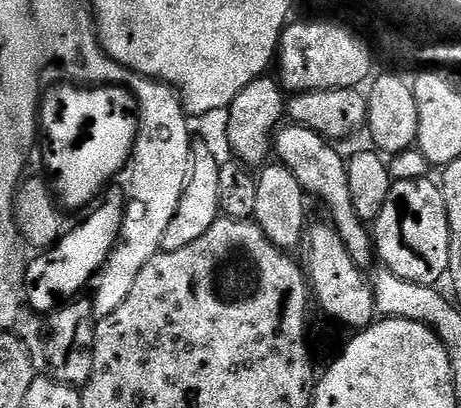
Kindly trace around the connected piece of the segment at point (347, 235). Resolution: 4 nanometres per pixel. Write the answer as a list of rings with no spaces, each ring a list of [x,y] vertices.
[[[296,123],[286,124],[275,137],[275,153],[276,156],[281,156],[278,157],[280,164],[296,174],[306,194],[313,196],[314,193],[333,212],[331,224],[336,229],[339,239],[343,239],[347,251],[351,251],[351,257],[357,265],[369,267],[369,264],[375,261],[375,237],[370,226],[362,221],[353,205],[349,167],[346,158],[337,154],[337,149],[336,144],[326,141],[313,129]]]

